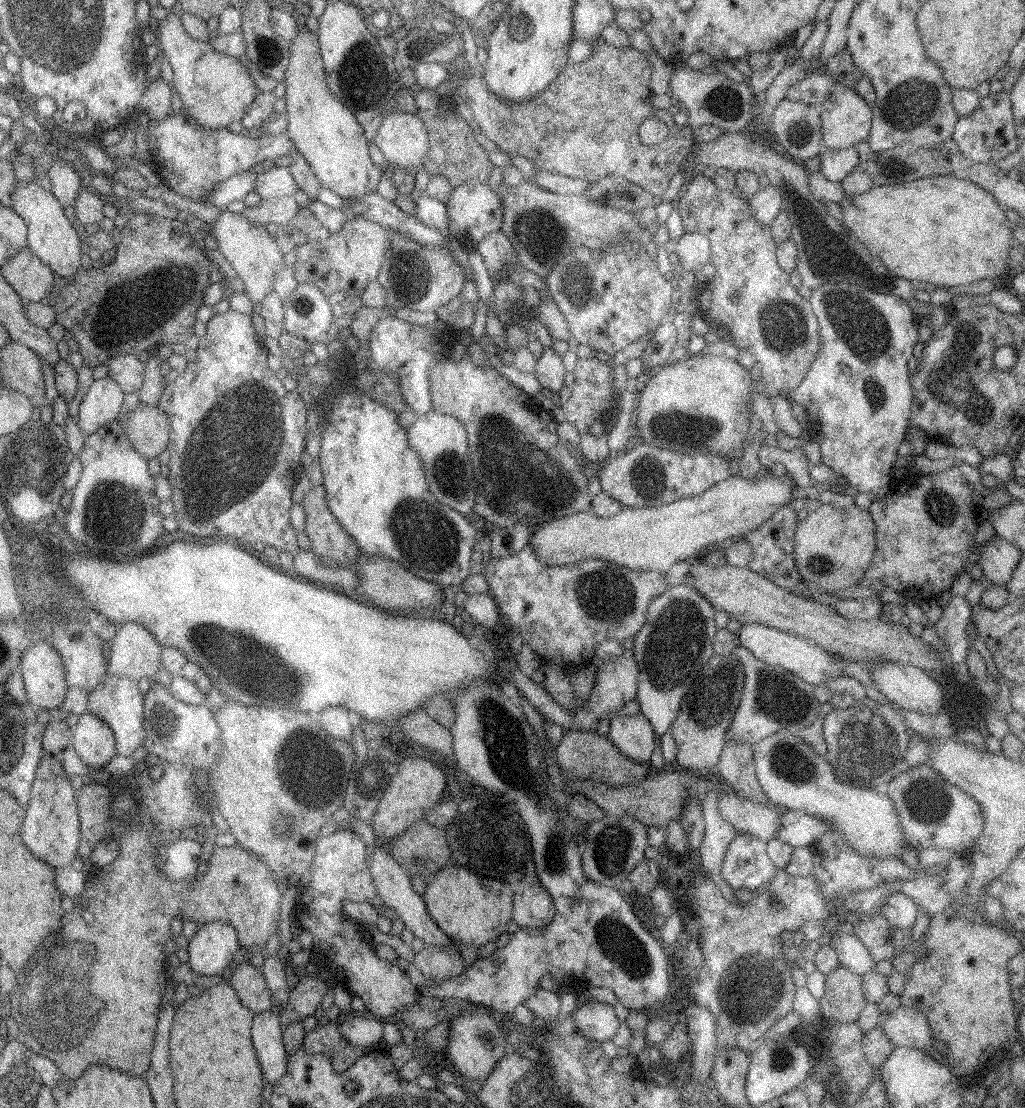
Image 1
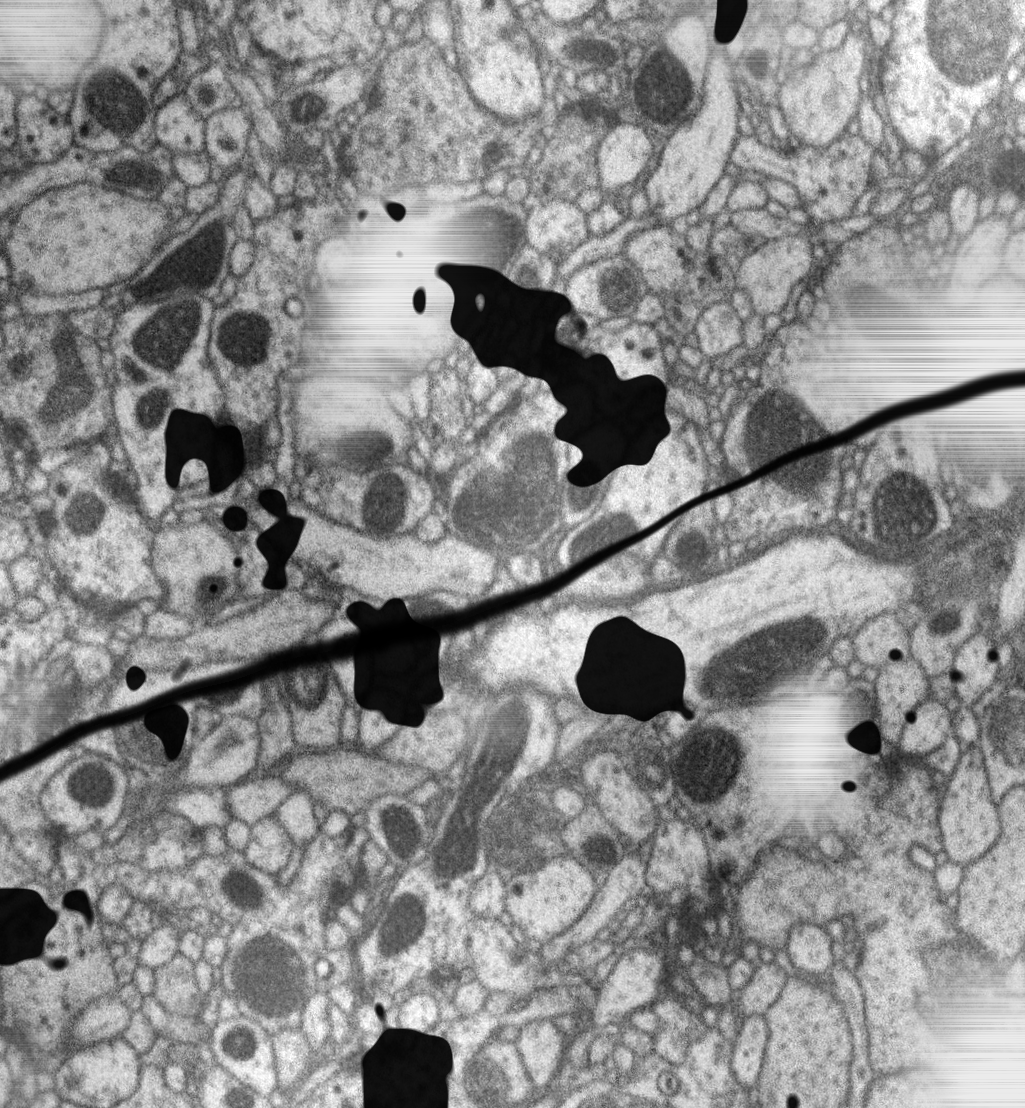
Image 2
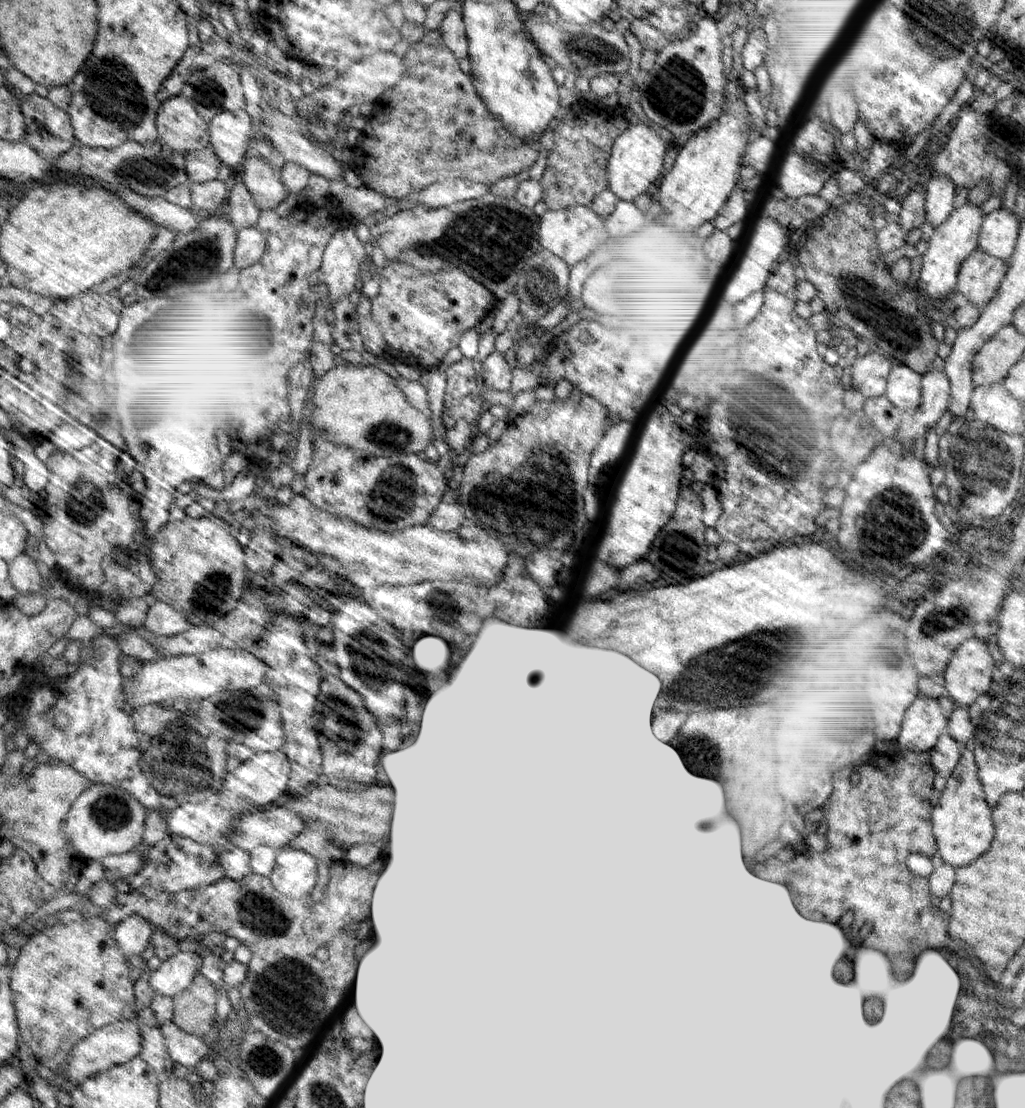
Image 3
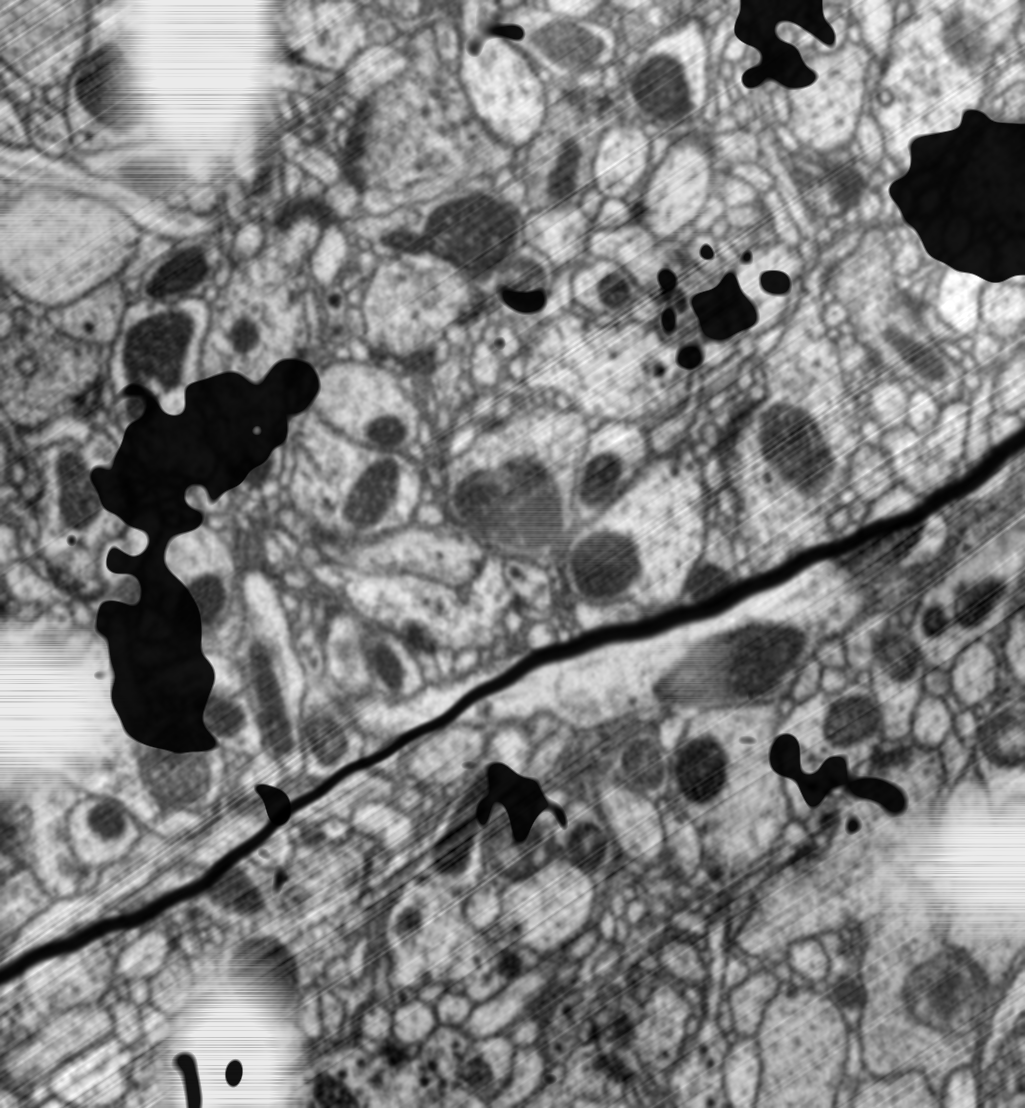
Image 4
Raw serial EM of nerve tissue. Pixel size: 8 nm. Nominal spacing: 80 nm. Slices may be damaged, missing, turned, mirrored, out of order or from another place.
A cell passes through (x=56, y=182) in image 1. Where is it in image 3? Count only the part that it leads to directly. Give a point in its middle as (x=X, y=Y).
(x=940, y=193)

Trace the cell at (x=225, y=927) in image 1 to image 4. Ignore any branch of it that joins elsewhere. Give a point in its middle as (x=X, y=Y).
(x=806, y=957)

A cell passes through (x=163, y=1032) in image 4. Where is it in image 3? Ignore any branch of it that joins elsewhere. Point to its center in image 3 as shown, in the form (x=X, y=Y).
(x=187, y=1049)

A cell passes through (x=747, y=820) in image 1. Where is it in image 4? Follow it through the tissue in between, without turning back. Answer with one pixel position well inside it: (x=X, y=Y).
(x=235, y=837)

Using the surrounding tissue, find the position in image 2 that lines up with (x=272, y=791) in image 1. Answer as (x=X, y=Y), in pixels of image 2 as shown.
(x=749, y=784)

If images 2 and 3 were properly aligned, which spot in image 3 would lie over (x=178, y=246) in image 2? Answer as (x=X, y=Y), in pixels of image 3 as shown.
(x=181, y=243)

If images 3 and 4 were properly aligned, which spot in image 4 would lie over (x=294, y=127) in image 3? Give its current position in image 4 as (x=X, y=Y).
(x=286, y=124)

